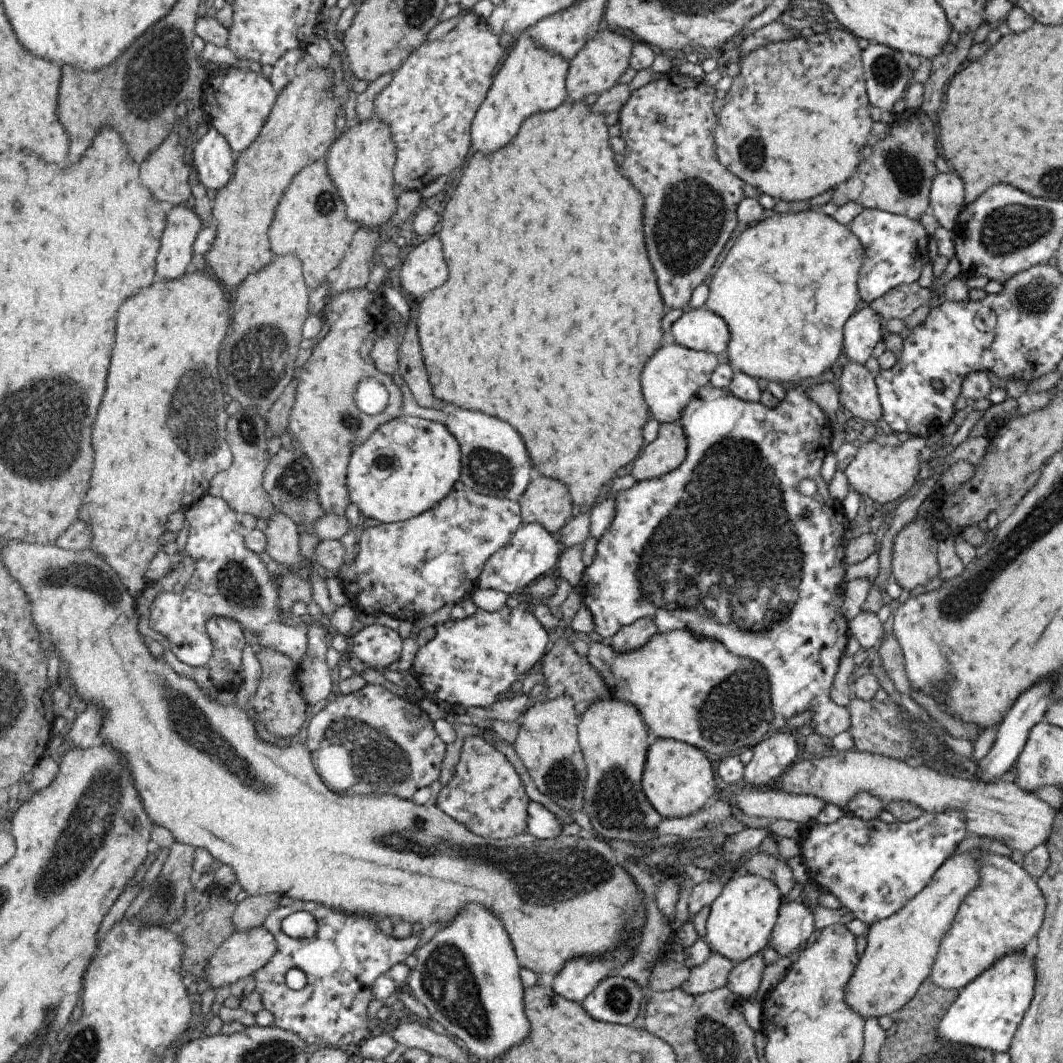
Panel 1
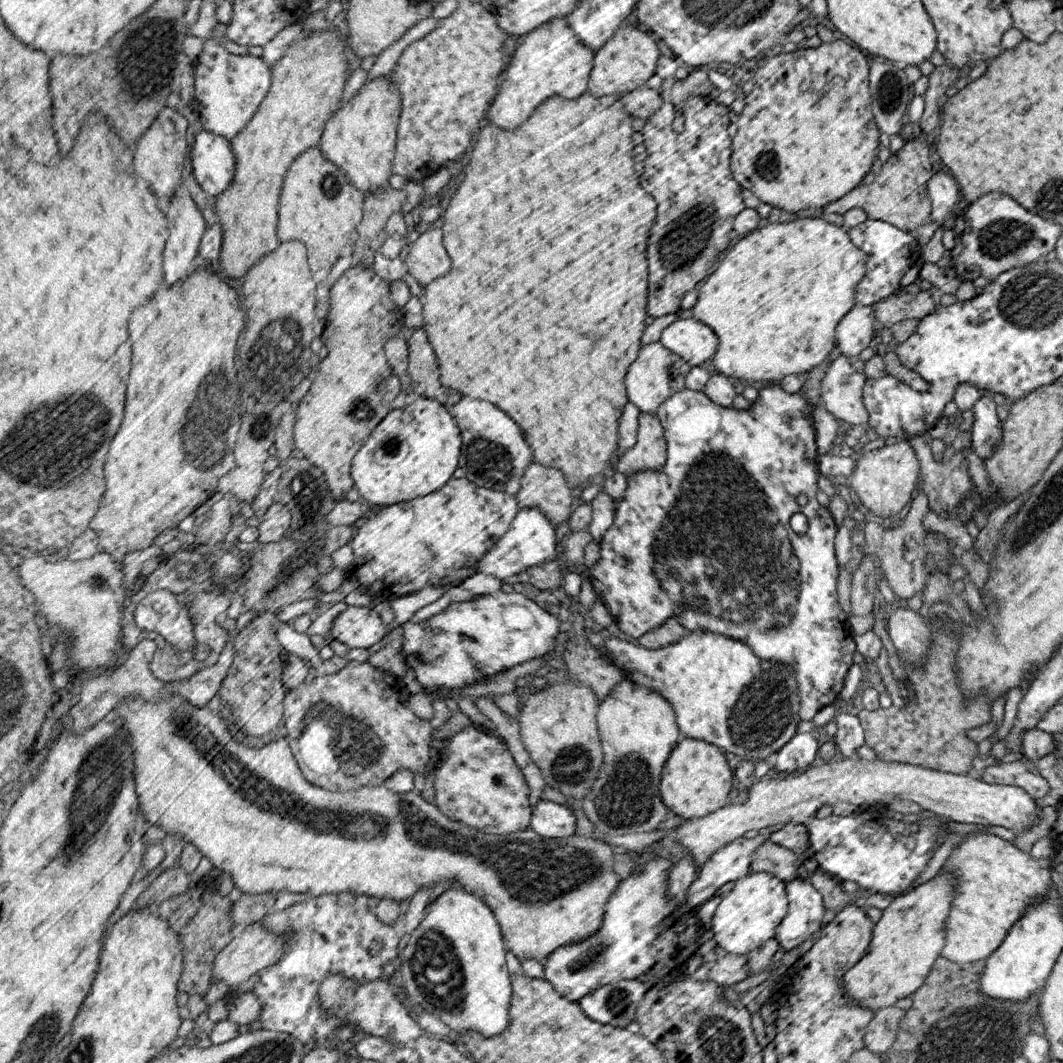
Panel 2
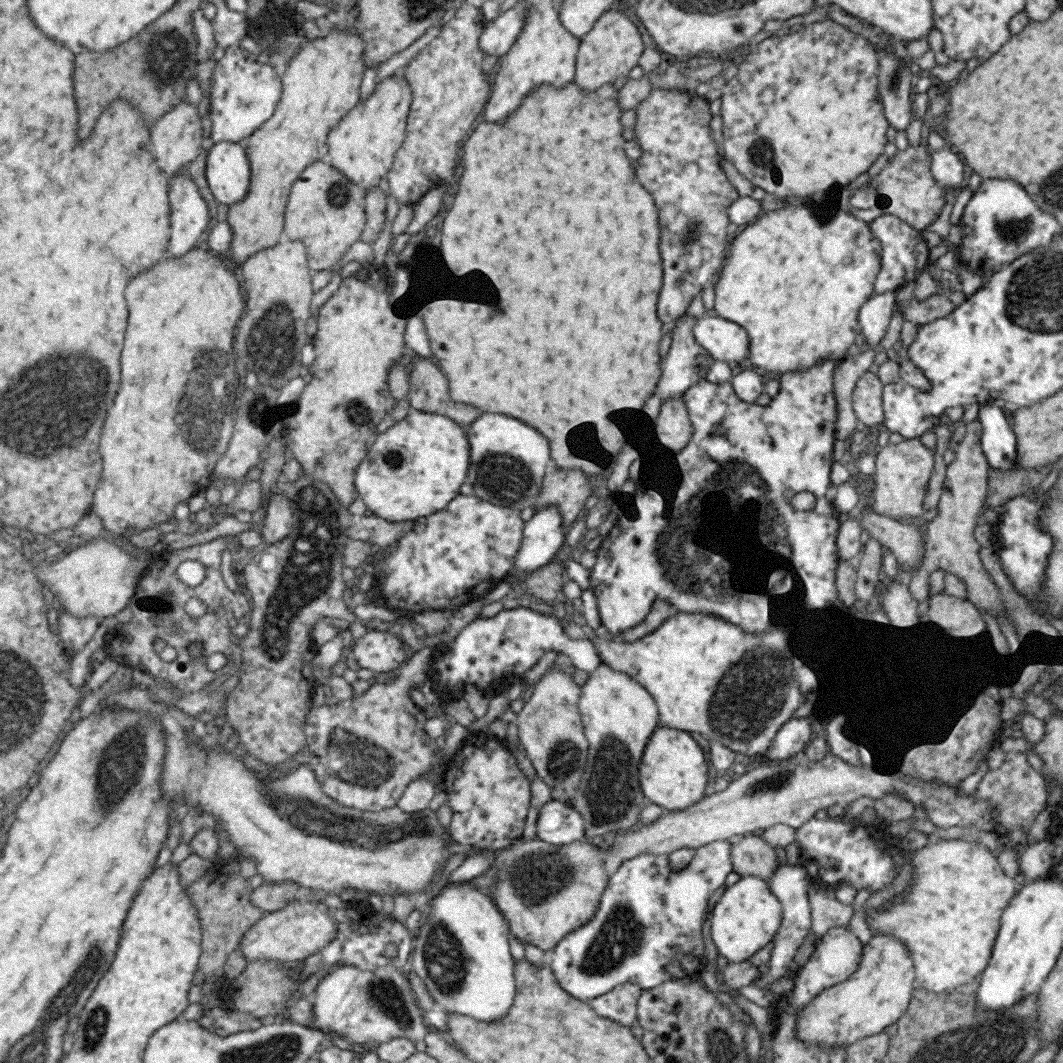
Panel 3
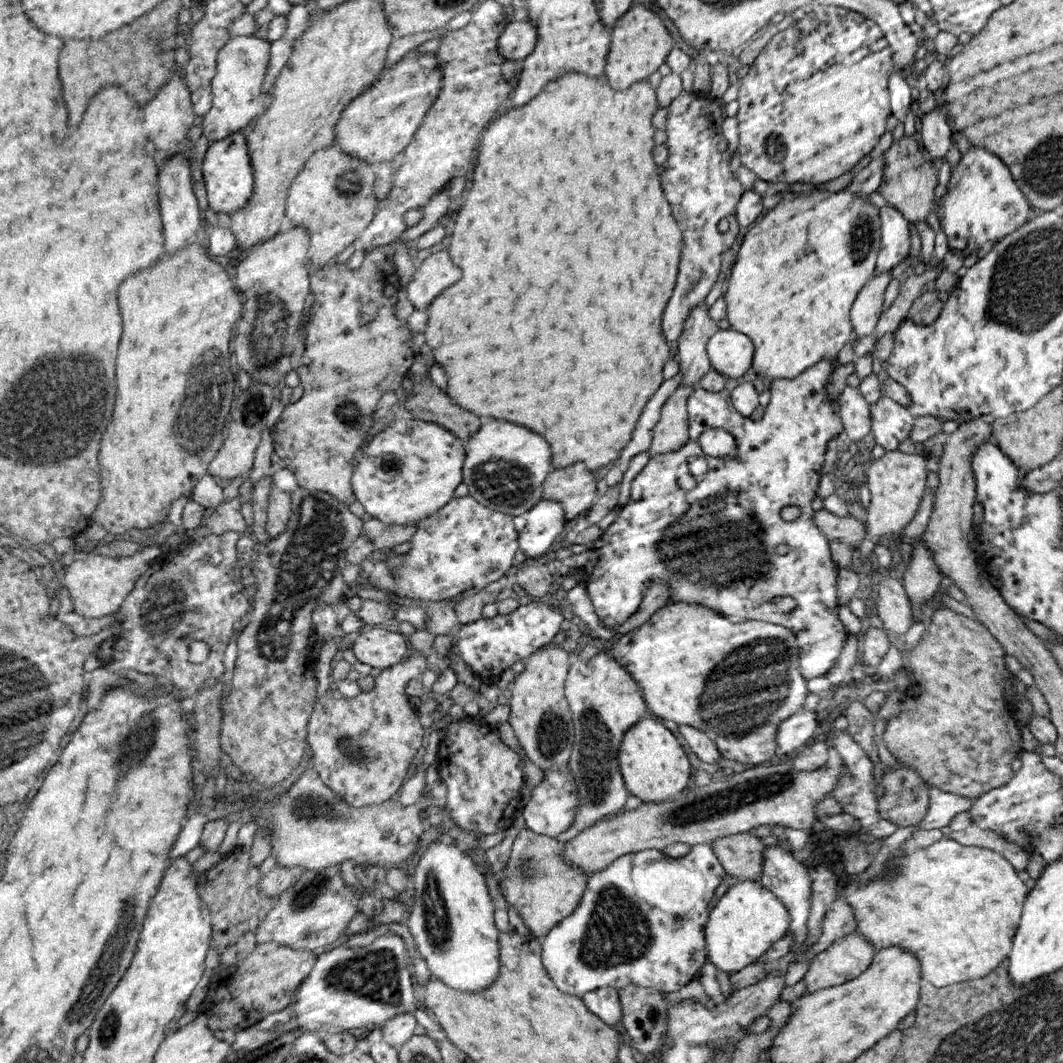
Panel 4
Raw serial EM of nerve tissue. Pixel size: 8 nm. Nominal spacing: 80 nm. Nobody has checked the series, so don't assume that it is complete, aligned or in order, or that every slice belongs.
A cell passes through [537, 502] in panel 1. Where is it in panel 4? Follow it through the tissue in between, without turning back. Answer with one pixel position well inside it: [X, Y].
[574, 489]

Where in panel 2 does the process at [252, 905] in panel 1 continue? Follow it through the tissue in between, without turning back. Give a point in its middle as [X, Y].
[247, 911]

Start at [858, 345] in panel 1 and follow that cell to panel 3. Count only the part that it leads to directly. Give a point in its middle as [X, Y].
[875, 315]

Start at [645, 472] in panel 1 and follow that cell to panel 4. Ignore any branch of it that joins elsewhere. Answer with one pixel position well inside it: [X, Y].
[670, 433]

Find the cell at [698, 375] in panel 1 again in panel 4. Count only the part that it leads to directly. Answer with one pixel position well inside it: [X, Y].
[698, 329]

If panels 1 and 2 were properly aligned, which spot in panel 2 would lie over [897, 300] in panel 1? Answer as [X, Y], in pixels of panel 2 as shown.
[886, 305]

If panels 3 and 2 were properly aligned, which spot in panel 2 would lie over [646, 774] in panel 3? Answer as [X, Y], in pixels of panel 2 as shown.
[666, 778]

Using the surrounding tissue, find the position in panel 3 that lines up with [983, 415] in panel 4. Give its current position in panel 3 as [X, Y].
[1005, 406]

